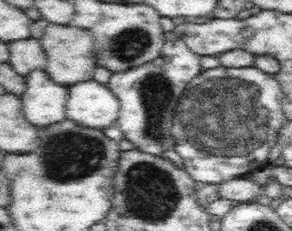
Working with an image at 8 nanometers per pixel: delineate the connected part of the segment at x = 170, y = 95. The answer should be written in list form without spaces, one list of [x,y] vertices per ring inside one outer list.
[[[171,32],[160,57],[109,78],[106,86],[120,105],[115,125],[136,150],[161,158],[167,151],[179,149],[173,135],[173,119],[181,106],[180,101],[189,95],[189,83],[195,76],[199,79],[203,69],[201,59],[201,55],[191,52],[185,41]]]

